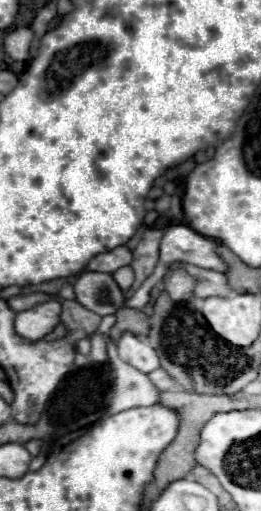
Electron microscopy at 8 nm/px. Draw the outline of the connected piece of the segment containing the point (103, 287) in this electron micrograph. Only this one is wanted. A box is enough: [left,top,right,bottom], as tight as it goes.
[75,272,125,316]

